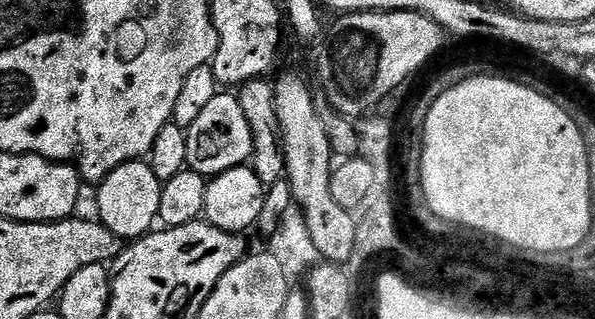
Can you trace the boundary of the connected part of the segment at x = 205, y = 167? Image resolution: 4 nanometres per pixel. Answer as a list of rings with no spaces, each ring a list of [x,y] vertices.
[[[218,92],[187,128],[187,166],[196,173],[202,173],[206,179],[246,164],[253,155],[253,136],[247,115],[243,115],[240,100],[229,93],[232,92]]]

